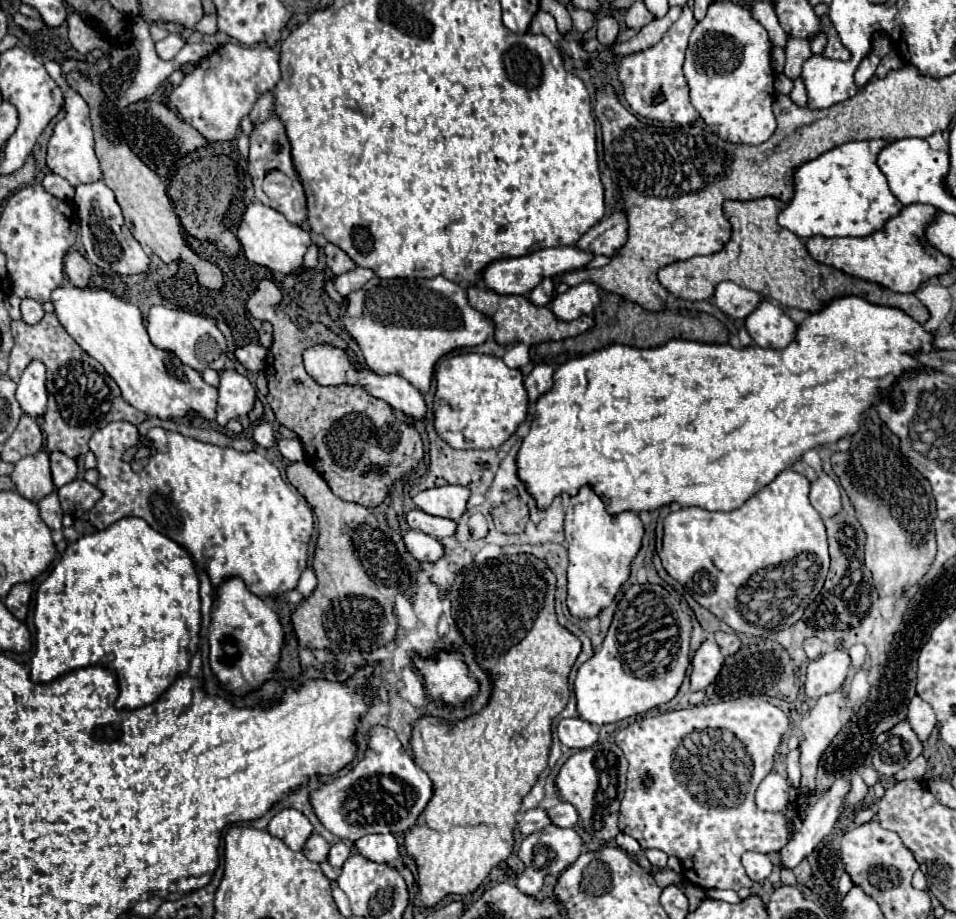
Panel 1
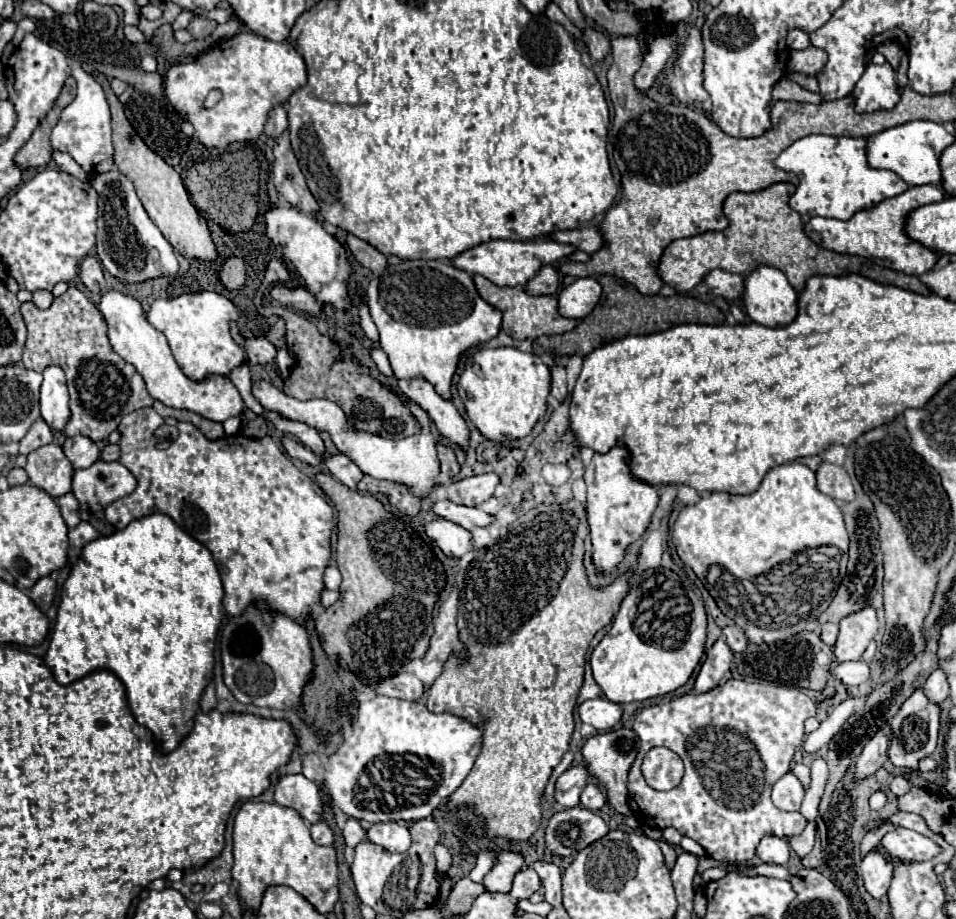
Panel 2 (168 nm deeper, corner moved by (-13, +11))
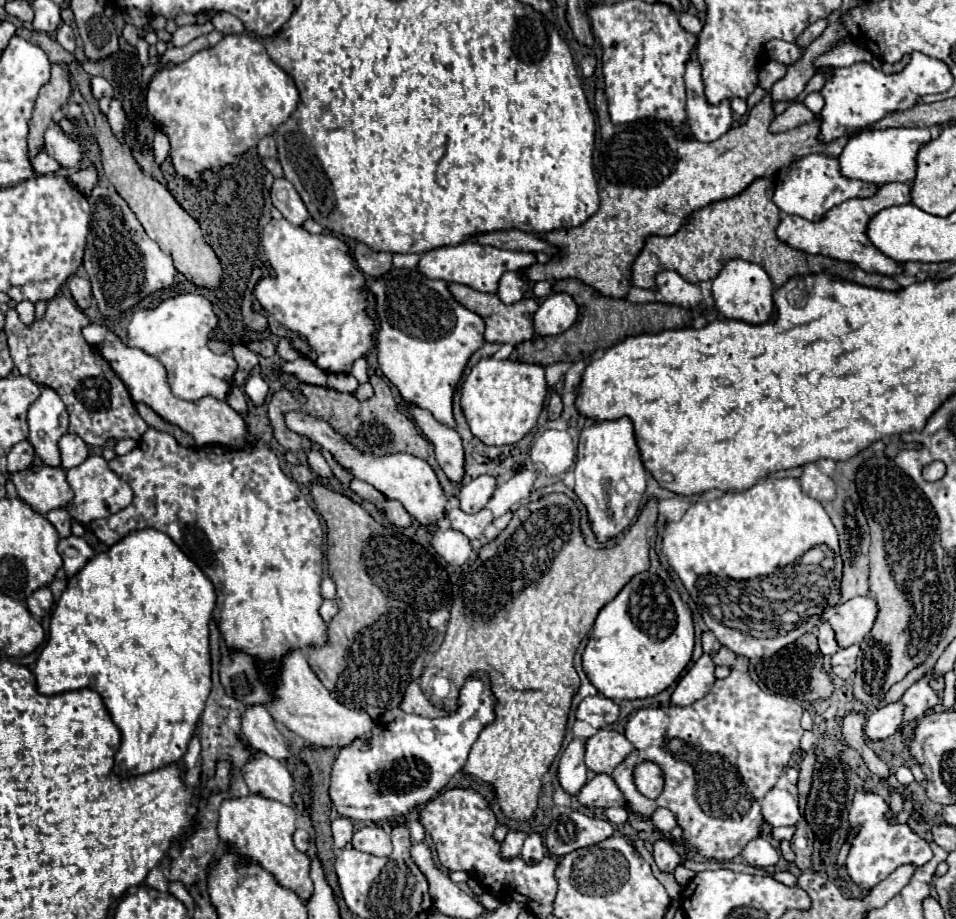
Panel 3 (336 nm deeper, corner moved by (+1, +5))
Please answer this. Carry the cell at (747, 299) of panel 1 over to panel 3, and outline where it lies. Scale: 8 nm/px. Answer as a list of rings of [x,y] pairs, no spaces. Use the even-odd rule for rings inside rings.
[[[674,270],[660,272],[658,278],[656,278],[656,284],[658,284],[658,290],[656,290],[658,302],[678,304],[678,306],[684,306],[684,308],[694,308],[700,302],[704,302],[700,286],[684,280]]]

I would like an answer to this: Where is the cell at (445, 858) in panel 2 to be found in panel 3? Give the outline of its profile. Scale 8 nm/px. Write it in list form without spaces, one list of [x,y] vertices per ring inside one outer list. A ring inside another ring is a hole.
[[[408,820],[406,826],[410,828],[410,834],[412,834],[412,840],[414,840],[414,842],[424,842],[424,840],[426,840],[424,826],[422,826],[418,820]]]

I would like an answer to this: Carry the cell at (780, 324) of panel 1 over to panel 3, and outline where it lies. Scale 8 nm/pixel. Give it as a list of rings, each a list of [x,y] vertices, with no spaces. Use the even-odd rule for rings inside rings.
[[[730,260],[720,274],[712,280],[712,294],[716,308],[722,316],[732,320],[742,320],[746,324],[766,324],[774,310],[774,284],[768,278],[766,270],[760,264],[752,264],[746,260]]]

